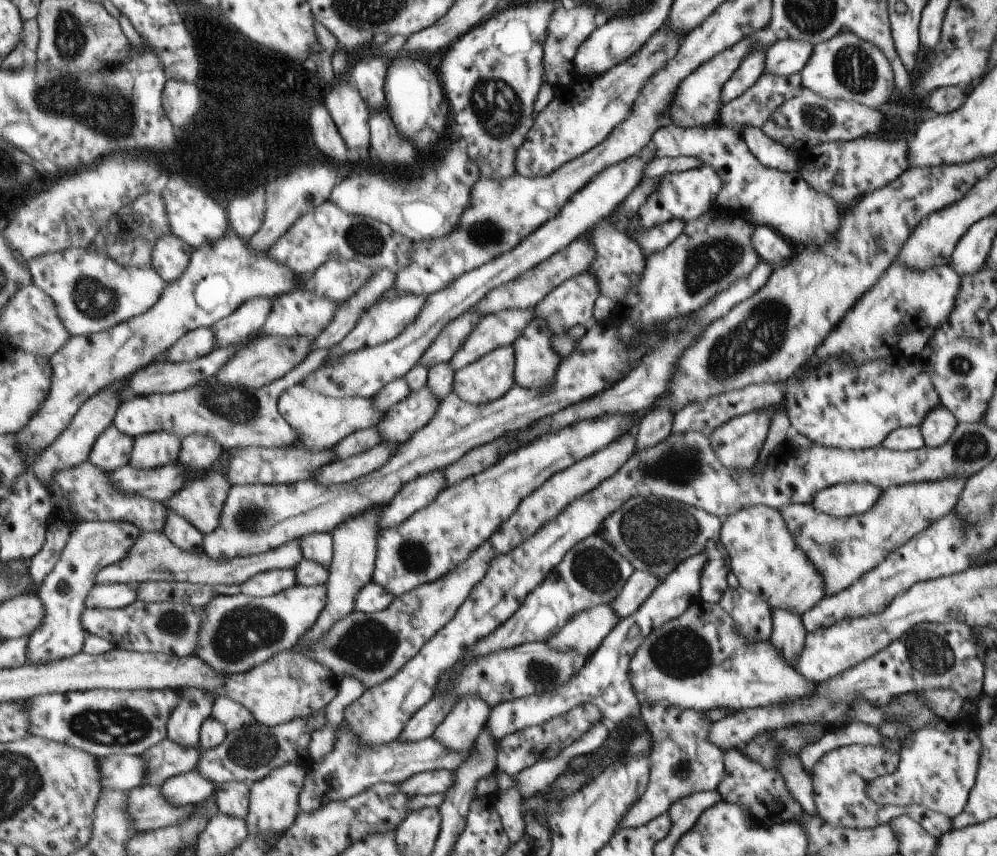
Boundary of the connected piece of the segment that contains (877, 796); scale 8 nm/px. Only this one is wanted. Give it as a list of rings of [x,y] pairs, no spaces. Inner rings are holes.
[[[941,720],[910,732],[898,755],[897,768],[888,776],[874,778],[866,787],[866,795],[878,805],[919,805],[950,819],[959,815],[973,786],[979,758],[975,732],[961,726],[956,720]]]

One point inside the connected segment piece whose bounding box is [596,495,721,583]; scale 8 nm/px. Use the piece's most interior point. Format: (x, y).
(654, 535)

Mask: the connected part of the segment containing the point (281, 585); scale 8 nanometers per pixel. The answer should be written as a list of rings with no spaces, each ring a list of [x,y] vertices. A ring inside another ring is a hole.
[[[272,570],[254,576],[240,585],[242,592],[252,597],[270,597],[297,585],[296,570]]]

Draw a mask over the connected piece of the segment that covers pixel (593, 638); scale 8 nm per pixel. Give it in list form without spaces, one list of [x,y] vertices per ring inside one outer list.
[[[611,604],[597,605],[571,617],[559,632],[545,642],[561,652],[573,649],[589,657],[617,622]]]

